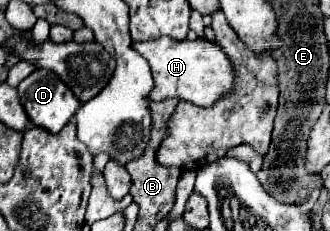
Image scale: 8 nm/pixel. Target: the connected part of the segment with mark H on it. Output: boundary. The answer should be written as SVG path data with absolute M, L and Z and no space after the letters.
M159 37L153 41L139 41L131 45L139 55L143 55L153 71L155 87L149 93L151 101L165 101L165 99L181 99L189 101L197 107L209 107L219 97L223 97L233 87L233 67L221 47L209 41L177 41L171 37Z

